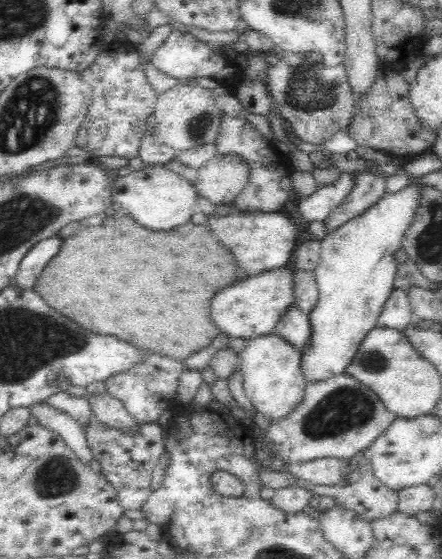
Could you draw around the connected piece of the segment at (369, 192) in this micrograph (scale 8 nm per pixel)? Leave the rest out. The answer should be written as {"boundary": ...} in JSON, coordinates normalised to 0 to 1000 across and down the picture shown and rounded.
{"boundary":[[[812,306],[799,309],[803,331],[794,345],[776,356],[776,363],[760,370],[733,395],[738,413],[753,413],[771,406],[783,395],[817,385],[835,369],[848,367],[871,345],[873,318],[846,306]]]}

